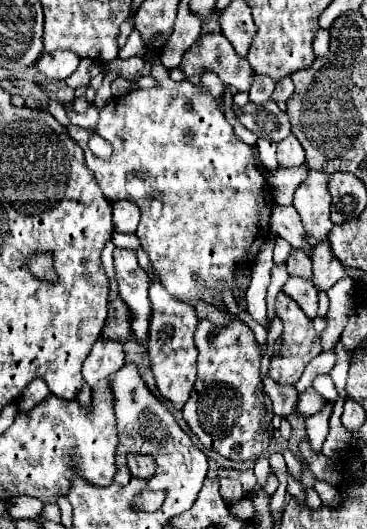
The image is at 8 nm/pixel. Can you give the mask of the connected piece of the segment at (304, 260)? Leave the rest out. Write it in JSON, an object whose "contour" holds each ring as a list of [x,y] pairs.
{"contour":[[[292,249],[290,256],[286,262],[289,276],[304,277],[312,281],[312,261],[303,251],[299,249]]]}

